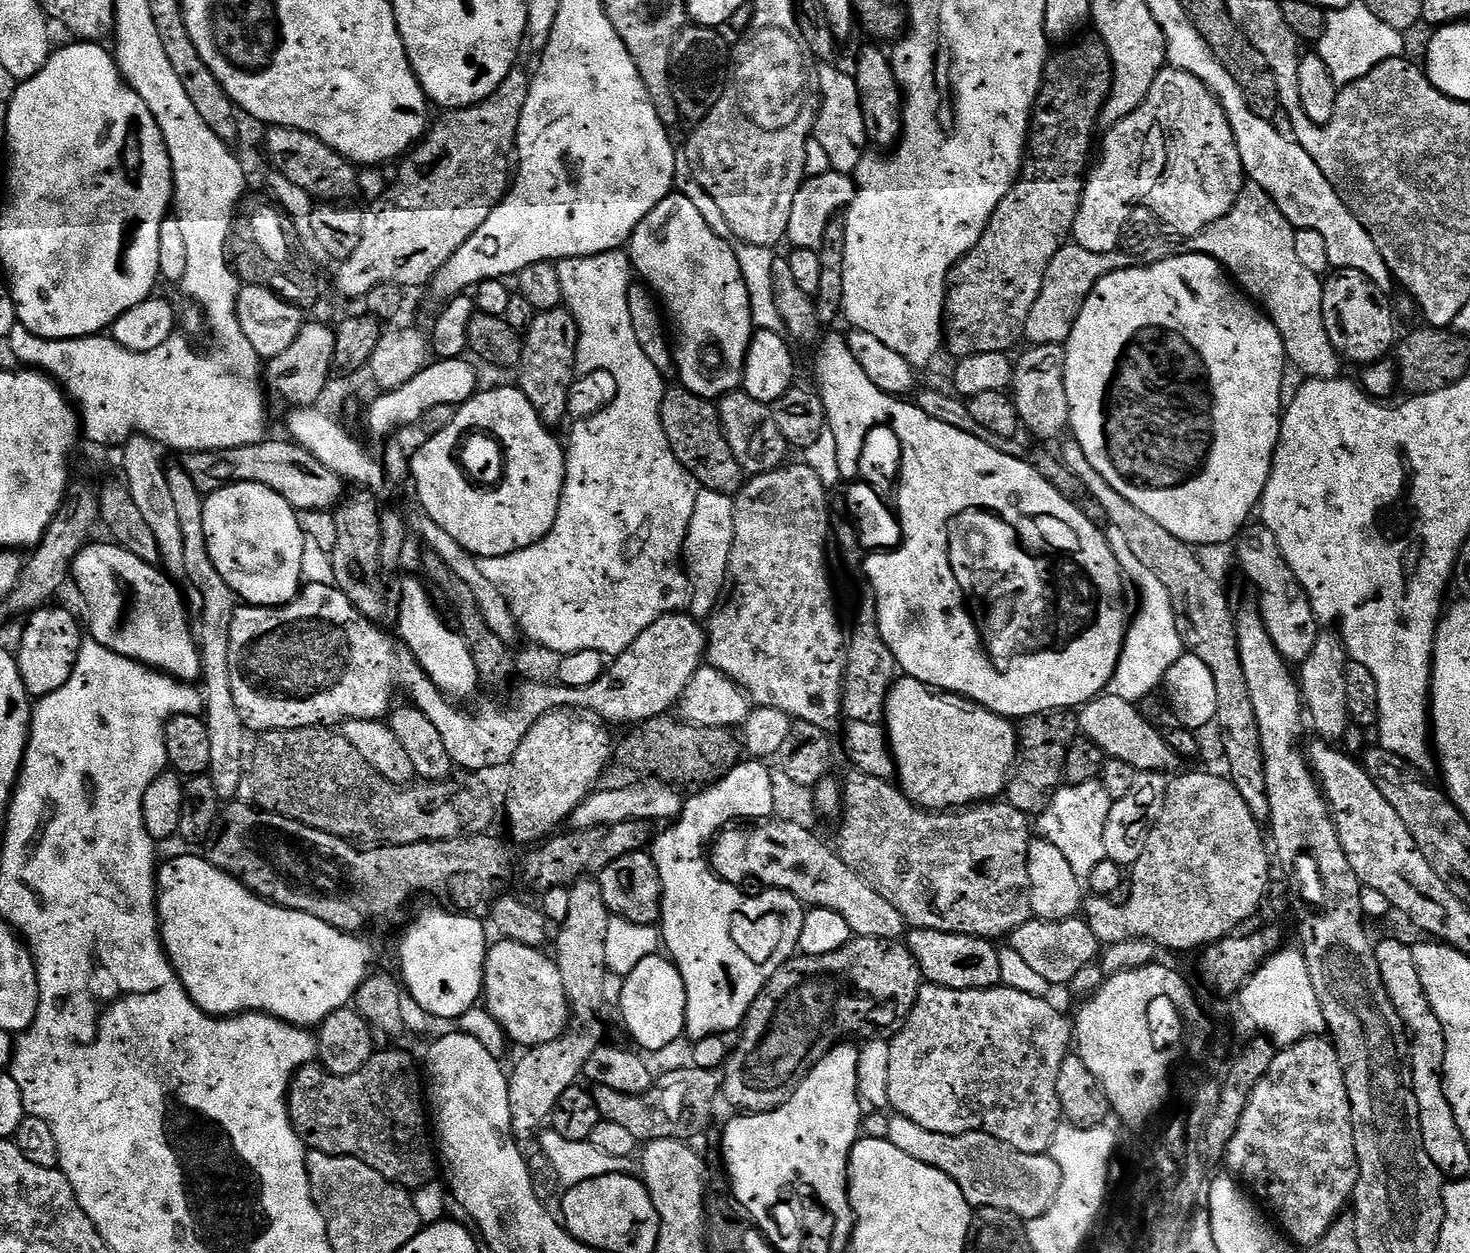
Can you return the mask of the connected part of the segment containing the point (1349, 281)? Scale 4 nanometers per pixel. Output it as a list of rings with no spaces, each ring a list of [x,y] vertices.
[[[1349,268],[1335,269],[1323,285],[1322,318],[1326,322],[1326,334],[1341,357],[1345,361],[1353,360],[1359,366],[1385,359],[1398,340],[1396,316],[1392,313],[1391,302],[1384,297],[1387,296],[1385,289],[1380,288],[1362,270]]]

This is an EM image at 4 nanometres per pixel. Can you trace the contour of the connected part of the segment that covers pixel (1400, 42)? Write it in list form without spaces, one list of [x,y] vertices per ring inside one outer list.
[[[1354,2],[1345,8],[1331,9],[1326,15],[1326,30],[1318,42],[1318,55],[1326,62],[1326,70],[1338,86],[1352,84],[1358,78],[1366,78],[1374,66],[1395,56],[1404,56],[1405,33],[1386,26],[1382,18],[1374,18],[1363,2]]]

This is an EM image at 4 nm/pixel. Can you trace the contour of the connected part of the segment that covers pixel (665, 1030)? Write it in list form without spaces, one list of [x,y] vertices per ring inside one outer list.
[[[667,955],[642,958],[632,973],[624,977],[624,982],[618,1012],[624,1015],[629,1034],[645,1048],[645,1053],[660,1052],[670,1047],[679,1036],[685,1035],[686,986],[682,982],[682,974]]]

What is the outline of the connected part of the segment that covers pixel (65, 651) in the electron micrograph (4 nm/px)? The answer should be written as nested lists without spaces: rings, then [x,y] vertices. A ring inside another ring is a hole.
[[[56,607],[37,608],[27,617],[28,625],[20,636],[20,652],[15,653],[16,665],[22,674],[22,682],[26,686],[29,697],[32,698],[54,694],[54,690],[62,690],[62,686],[70,682],[70,674],[74,674],[80,647],[86,639],[81,621],[80,624],[76,621],[75,614]]]

